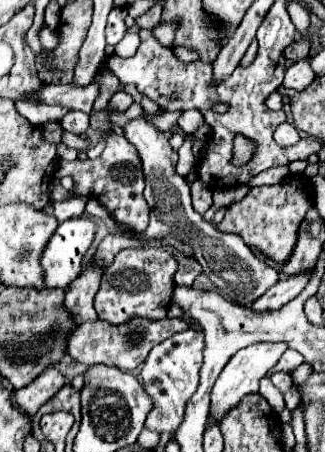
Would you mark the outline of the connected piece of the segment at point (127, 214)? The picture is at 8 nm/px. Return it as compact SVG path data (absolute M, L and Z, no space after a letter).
M110 133L106 137L106 149L102 151L100 157L96 159L86 159L86 161L60 161L58 173L70 175L74 179L74 193L78 195L88 195L98 199L112 219L116 223L128 225L136 233L144 233L148 227L148 203L144 201L144 173L140 169L140 155L136 153L136 147L122 135Z

